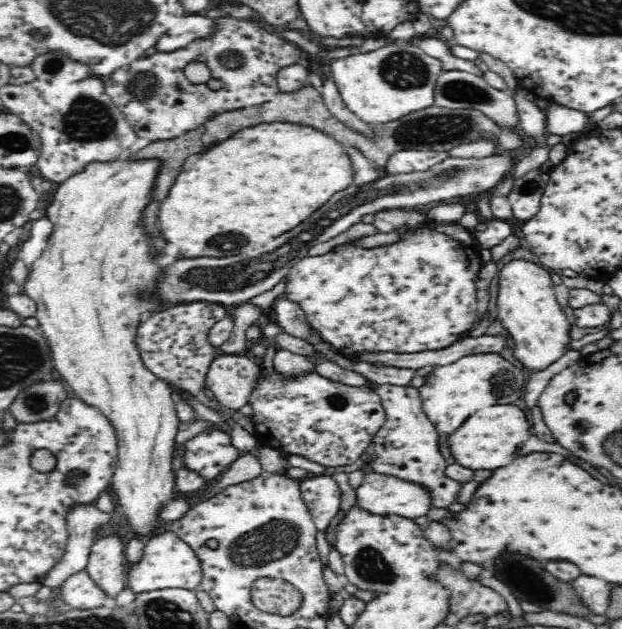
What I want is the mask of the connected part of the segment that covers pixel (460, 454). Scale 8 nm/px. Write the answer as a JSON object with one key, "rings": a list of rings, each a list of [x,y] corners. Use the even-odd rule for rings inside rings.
{"rings":[[[515,404],[489,406],[469,416],[457,432],[453,432],[451,436],[448,435],[448,443],[459,464],[469,466],[473,470],[489,470],[495,474],[499,468],[509,466],[513,460],[534,454],[534,452],[520,453],[521,446],[531,436],[529,430],[531,430],[531,424],[527,420],[527,414],[519,406]]]}

